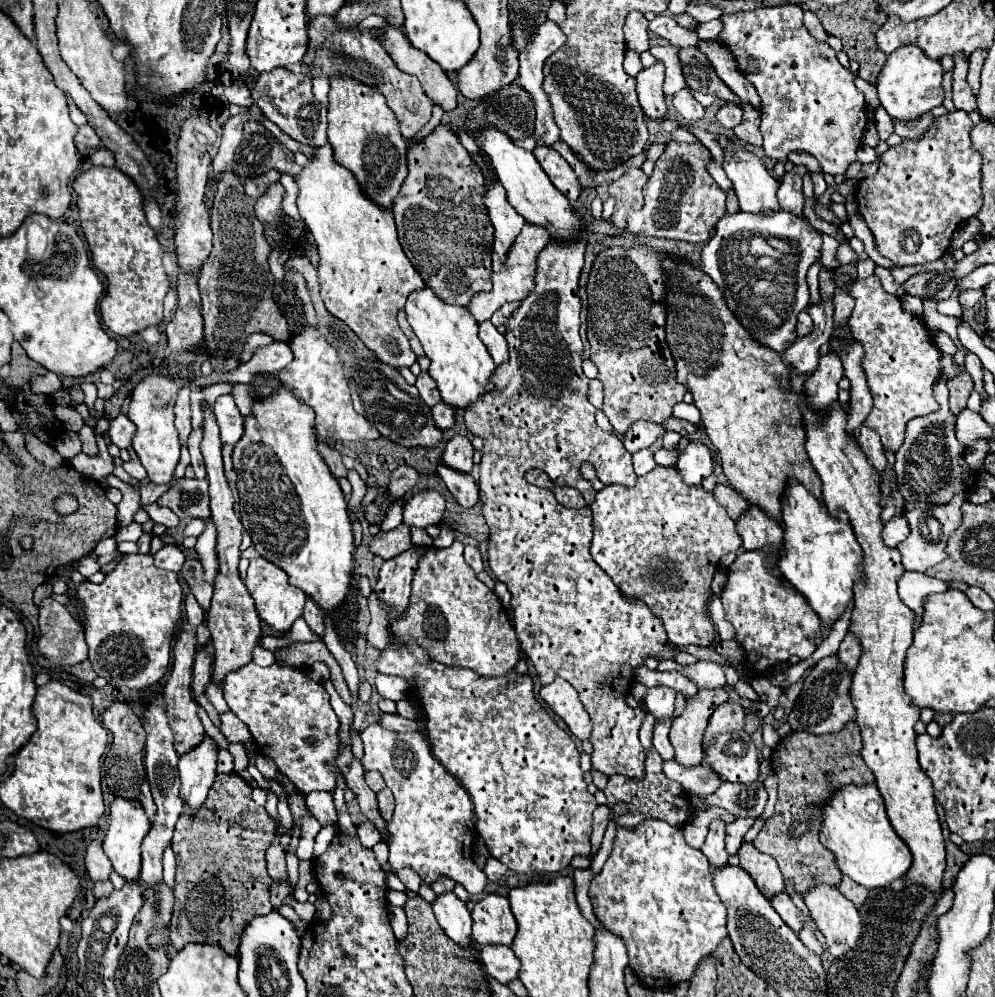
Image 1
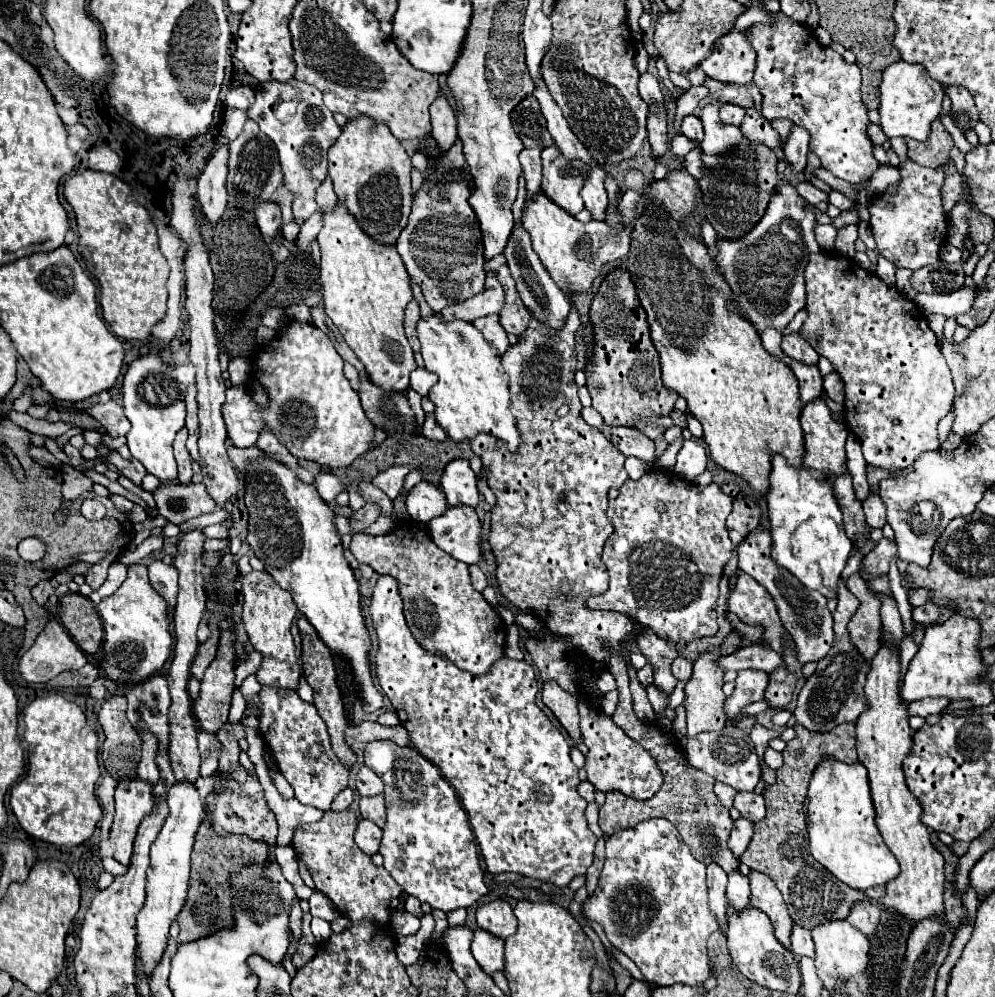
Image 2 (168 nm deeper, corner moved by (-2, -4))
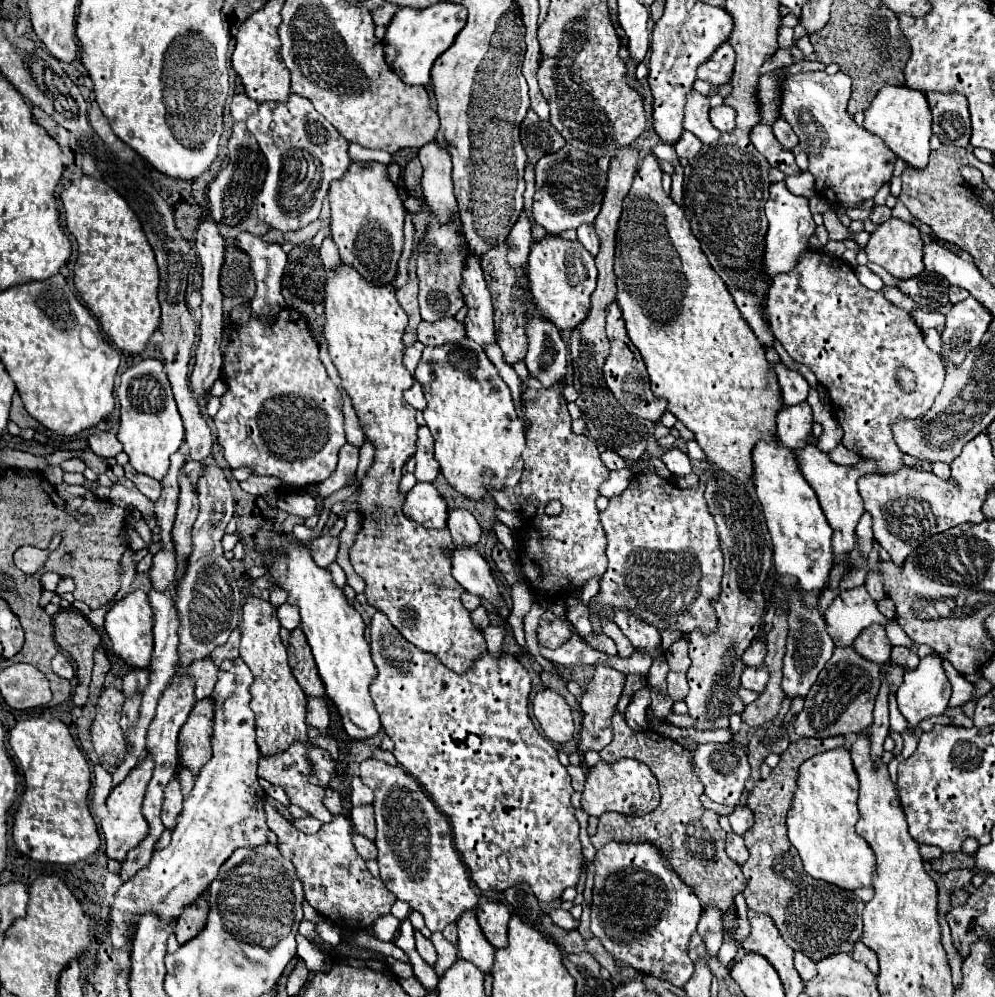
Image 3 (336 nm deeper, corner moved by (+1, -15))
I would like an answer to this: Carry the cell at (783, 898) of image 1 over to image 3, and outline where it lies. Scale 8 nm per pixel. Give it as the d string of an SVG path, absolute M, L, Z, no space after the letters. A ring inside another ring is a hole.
M800 951L794 953L794 965L796 965L796 971L800 973L802 981L808 981L816 975L816 963L812 959L808 959L806 955L802 955Z

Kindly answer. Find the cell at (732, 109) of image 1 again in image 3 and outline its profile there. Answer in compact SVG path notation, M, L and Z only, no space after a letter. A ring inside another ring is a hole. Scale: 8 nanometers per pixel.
M730 105L714 107L714 109L710 109L710 121L722 133L732 131L734 129L734 123L736 123L736 111Z

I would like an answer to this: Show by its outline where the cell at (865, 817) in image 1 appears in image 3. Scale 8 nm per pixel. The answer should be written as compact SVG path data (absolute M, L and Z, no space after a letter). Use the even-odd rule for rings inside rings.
M832 749L824 751L820 755L810 757L808 761L802 763L800 767L800 777L798 777L798 789L792 801L792 807L788 811L788 837L792 845L798 849L804 871L812 875L814 879L822 879L830 885L836 885L846 891L856 891L860 887L870 887L876 871L876 855L872 847L856 833L856 821L860 819L856 801L858 801L858 775L852 767L852 759L848 749Z

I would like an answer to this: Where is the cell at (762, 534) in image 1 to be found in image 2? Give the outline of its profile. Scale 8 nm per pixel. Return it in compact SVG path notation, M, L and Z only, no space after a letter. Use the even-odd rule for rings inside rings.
M765 528L753 530L753 534L749 534L741 542L741 546L737 546L739 570L743 570L751 578L755 578L769 592L769 596L773 596L777 612L781 616L781 622L795 642L797 660L801 664L819 662L827 656L827 652L833 644L833 616L827 608L827 598L821 596L821 592L813 592L813 590L805 588L789 570L779 568L771 556L771 548L773 548L773 540L771 540L769 530L765 530Z

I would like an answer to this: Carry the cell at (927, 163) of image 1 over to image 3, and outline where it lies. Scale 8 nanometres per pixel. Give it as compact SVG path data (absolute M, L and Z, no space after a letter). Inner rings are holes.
M892 217L892 219L880 223L874 233L870 233L870 239L868 239L864 251L872 263L882 265L890 275L894 275L898 279L910 279L910 277L916 277L918 273L924 271L922 247L924 247L922 233L912 223Z

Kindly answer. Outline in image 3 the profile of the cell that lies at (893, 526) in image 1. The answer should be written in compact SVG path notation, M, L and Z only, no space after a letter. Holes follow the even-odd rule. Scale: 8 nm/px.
M866 585L842 591L828 607L824 621L836 645L852 645L858 633L872 623L890 623L890 619L878 611L876 601L870 599Z

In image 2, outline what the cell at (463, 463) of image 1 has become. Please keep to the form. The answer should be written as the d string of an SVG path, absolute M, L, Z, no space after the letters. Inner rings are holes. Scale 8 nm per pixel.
M459 458L453 460L443 474L441 480L443 492L447 496L449 506L471 506L475 508L479 504L479 490L473 470L469 468L469 462Z

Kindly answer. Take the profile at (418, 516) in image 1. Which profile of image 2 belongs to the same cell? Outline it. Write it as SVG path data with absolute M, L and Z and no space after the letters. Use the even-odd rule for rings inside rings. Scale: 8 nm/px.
M421 480L409 490L405 498L405 506L413 520L427 524L429 520L441 516L447 510L447 500L441 488Z

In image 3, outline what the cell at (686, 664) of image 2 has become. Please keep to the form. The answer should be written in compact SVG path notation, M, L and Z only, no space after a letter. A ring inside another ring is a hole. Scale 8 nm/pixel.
M680 639L676 641L668 651L666 651L668 667L674 673L686 673L690 667L690 657L688 657L688 641Z

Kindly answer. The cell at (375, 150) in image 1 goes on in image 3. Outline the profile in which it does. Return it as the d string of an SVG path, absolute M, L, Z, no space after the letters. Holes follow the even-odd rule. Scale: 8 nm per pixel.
M352 161L346 175L330 185L328 199L332 209L332 239L338 245L342 261L356 267L372 283L394 281L404 243L404 203L396 183L388 177L388 165Z

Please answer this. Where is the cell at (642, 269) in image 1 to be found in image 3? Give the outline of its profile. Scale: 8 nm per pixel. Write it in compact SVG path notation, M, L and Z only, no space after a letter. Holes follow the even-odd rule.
M616 301L610 303L610 307L606 307L606 335L610 339L610 355L606 357L606 363L604 363L604 379L608 389L614 393L618 403L630 415L636 415L648 421L660 421L660 417L668 407L668 401L662 397L656 397L650 391L650 383L648 383L650 377L646 375L646 365L642 363L642 355L638 355L638 349L634 347L634 343L630 343L630 337L626 335L622 311Z

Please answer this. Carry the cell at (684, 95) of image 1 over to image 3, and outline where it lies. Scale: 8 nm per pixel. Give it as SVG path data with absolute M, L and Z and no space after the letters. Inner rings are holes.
M684 131L684 133L682 133L682 137L678 139L678 143L674 145L674 149L676 149L678 157L694 159L694 157L700 153L702 143L698 141L698 137L696 137L696 135L692 135L690 131Z

